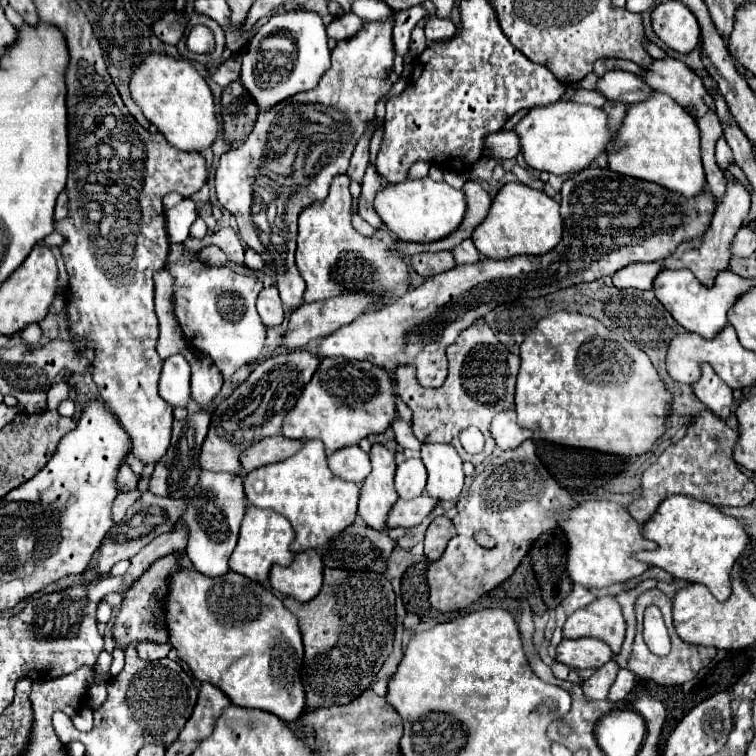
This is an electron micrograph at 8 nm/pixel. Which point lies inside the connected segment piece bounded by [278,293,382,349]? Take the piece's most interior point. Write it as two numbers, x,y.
311,321

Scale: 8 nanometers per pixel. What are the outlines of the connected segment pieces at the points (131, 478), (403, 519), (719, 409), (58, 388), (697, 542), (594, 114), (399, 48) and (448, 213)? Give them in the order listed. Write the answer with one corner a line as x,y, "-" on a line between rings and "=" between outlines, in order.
124,463
118,471
118,477
116,477
116,487
120,491
132,491
138,487
138,477
132,473
132,469
=
422,493
420,497
414,497
410,501
398,499
392,507
392,513
388,515
388,527
416,527
424,521
424,517
436,507
438,499
428,497
=
702,365
702,377
692,385
694,395
716,415
720,415
722,419
728,419
732,413
732,389
720,379
716,377
716,371
710,365
=
62,381
54,383
47,393
47,409
56,410
61,401
69,398
69,386
=
672,495
658,505
656,513
642,527
642,533
646,539
658,543
658,549
636,555
640,561
656,565
678,579
706,585
718,601
730,597
732,565
750,541
748,523
722,513
710,503
702,503
688,495
=
558,101
544,107
532,107
524,119
514,127
520,135
522,155
532,169
548,171
554,175
580,173
600,153
606,153
616,135
608,129
608,115
594,107
574,101
=
422,5
404,9
404,11
396,11
394,13
394,27
392,27
392,35
394,35
394,49
398,55
404,55
408,51
410,45
410,31
416,27
416,23
426,15
=
430,177
416,181
402,181
396,185
386,185
374,201
376,213
384,225
398,235
400,241
408,243
434,243
456,231
466,215
464,191
450,187
448,183
436,183

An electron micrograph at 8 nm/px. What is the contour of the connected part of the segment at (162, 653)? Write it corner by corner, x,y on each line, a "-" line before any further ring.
140,641
140,645
136,647
138,655
146,661
154,661
154,659
162,659
168,655
170,651
170,643
154,643
154,641

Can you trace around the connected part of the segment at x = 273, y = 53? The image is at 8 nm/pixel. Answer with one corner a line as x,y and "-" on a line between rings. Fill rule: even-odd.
284,11
272,15
250,39
242,57
240,81
254,97
260,109
268,109
300,91
312,89
330,67
328,33
322,17
316,11
-
268,37
280,37
278,49
262,49
262,41

